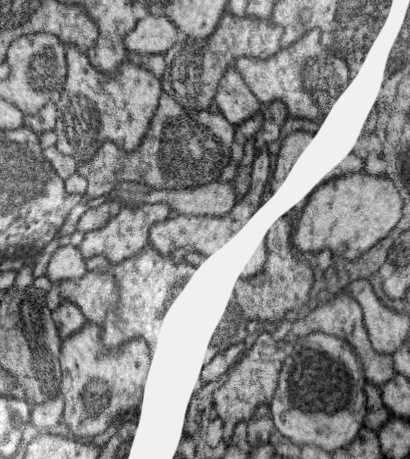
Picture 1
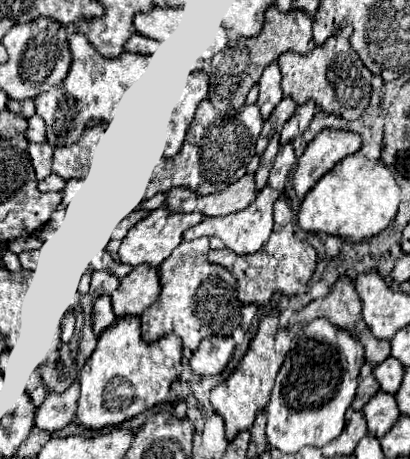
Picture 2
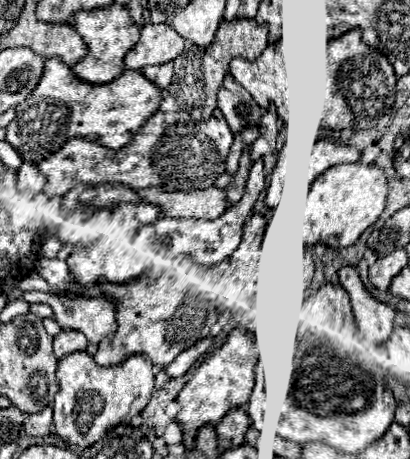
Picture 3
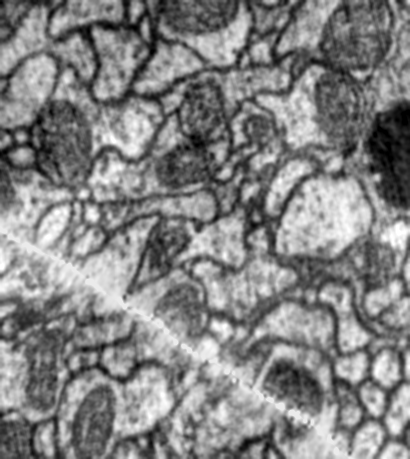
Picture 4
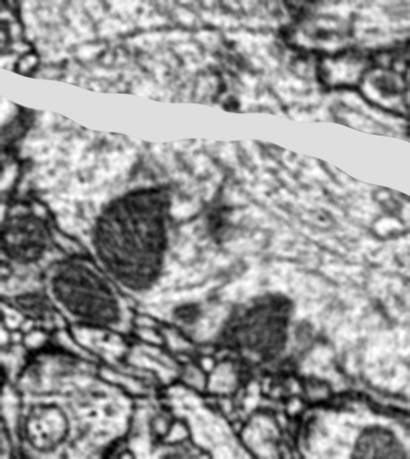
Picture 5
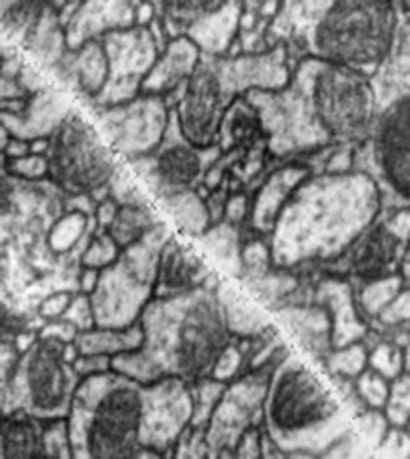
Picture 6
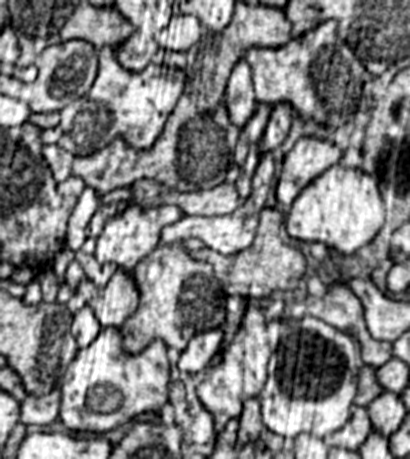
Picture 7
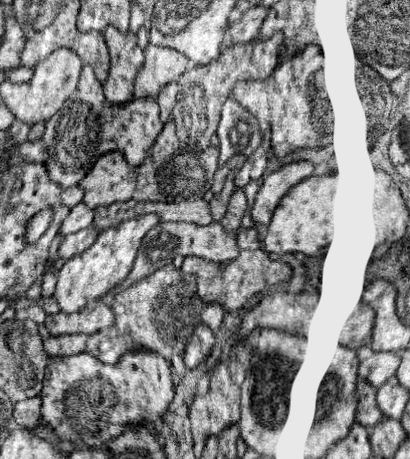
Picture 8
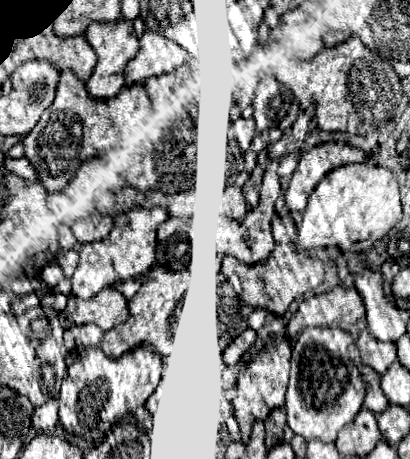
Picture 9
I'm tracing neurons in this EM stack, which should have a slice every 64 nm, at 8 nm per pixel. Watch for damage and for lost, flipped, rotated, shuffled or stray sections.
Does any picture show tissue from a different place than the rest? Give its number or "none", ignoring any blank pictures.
5

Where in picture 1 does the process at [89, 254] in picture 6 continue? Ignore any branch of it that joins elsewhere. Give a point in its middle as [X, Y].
[95, 219]

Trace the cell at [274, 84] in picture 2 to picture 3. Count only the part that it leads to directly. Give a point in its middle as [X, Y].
[239, 107]

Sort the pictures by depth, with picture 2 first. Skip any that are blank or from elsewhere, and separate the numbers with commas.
2, 7, 1, 3, 9, 8, 4, 6

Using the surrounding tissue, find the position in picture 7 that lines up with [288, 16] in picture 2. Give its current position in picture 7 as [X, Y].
[255, 3]

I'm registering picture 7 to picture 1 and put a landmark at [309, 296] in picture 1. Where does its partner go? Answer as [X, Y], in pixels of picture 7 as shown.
[303, 284]

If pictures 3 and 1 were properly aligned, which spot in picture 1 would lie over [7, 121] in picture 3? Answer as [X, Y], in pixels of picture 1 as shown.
[51, 126]

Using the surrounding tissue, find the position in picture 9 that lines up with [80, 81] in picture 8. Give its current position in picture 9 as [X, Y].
[56, 94]

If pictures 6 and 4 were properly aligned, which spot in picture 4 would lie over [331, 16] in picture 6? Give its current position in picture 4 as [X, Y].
[329, 25]

